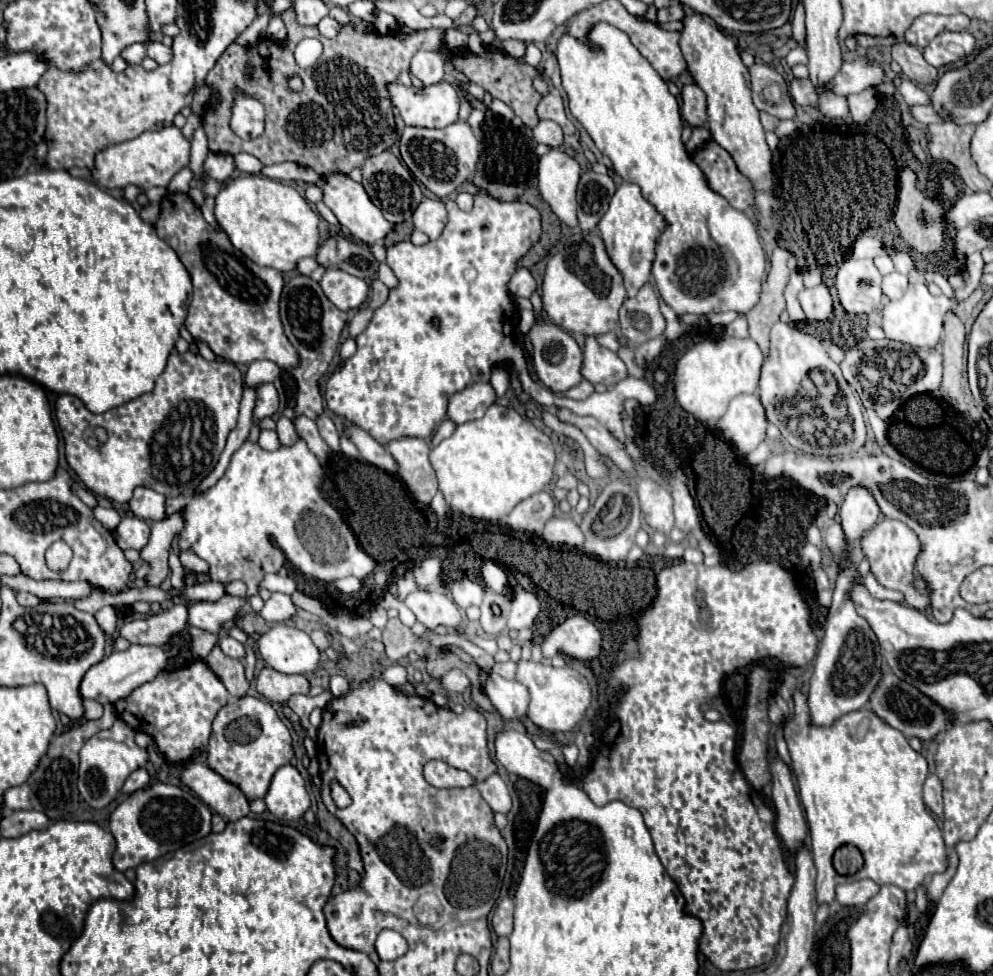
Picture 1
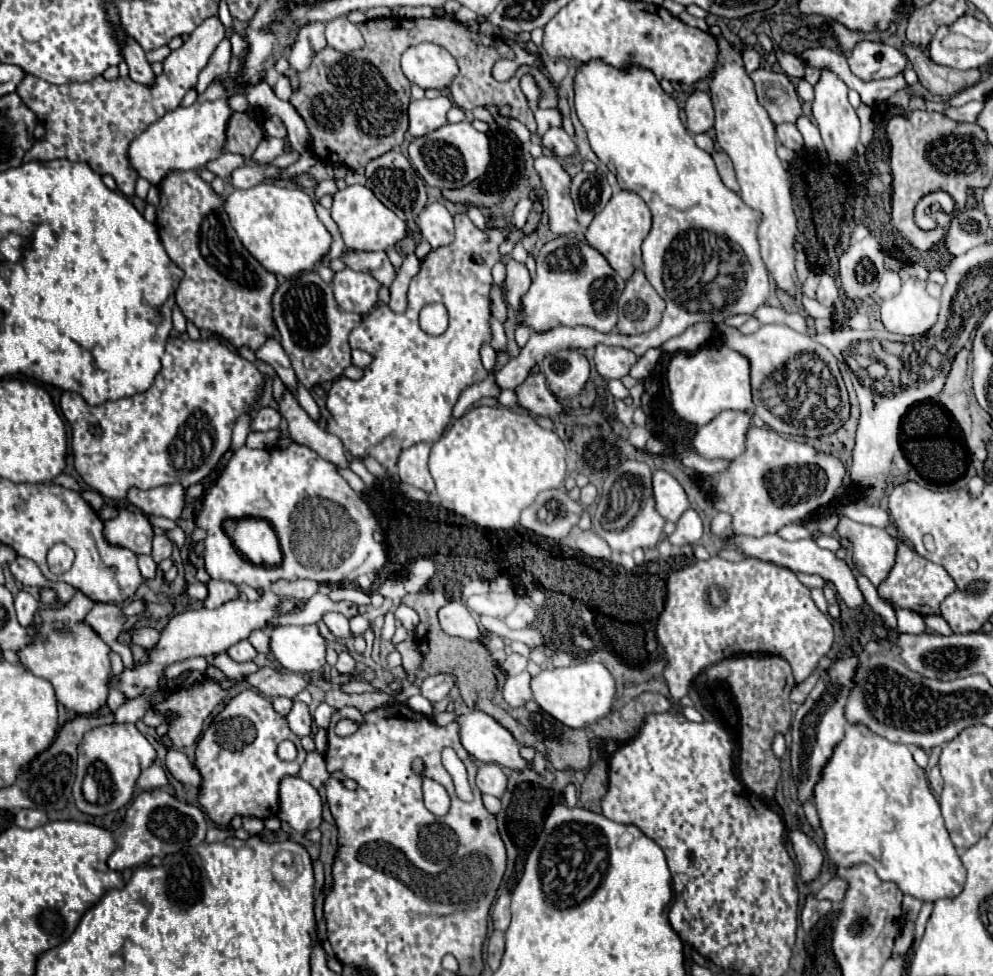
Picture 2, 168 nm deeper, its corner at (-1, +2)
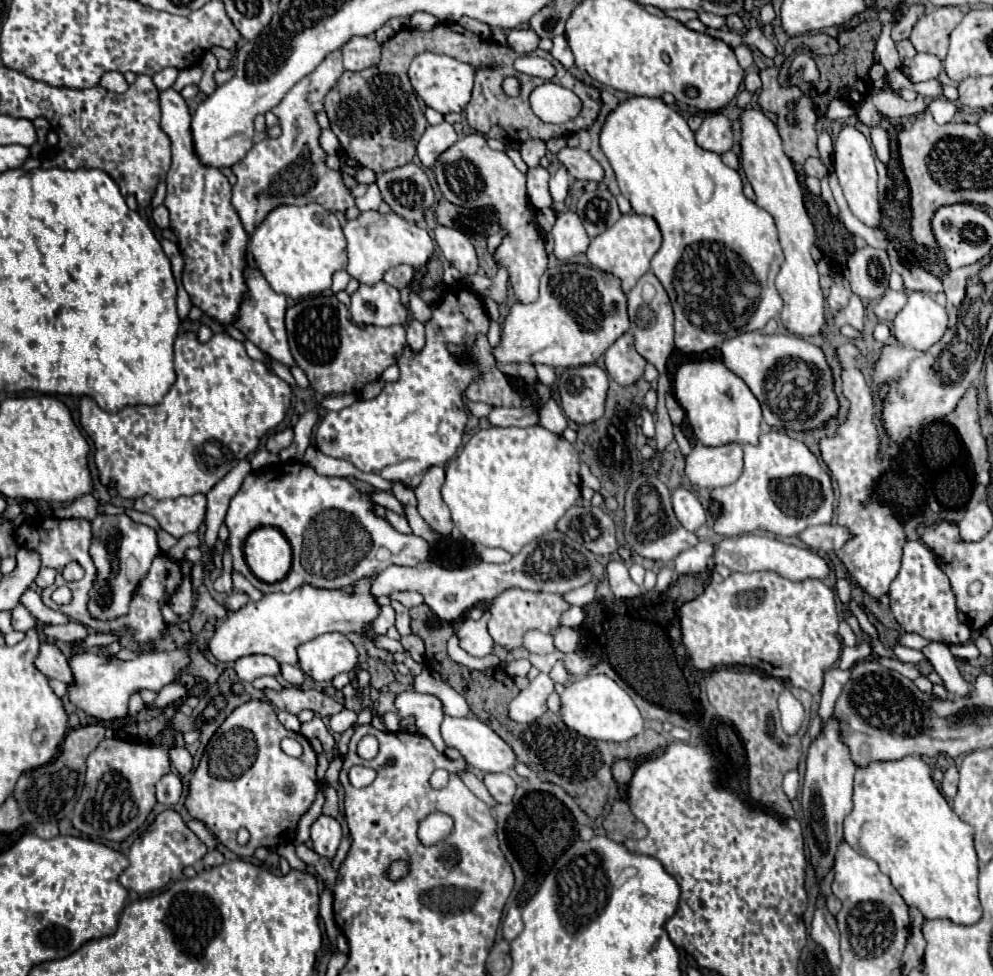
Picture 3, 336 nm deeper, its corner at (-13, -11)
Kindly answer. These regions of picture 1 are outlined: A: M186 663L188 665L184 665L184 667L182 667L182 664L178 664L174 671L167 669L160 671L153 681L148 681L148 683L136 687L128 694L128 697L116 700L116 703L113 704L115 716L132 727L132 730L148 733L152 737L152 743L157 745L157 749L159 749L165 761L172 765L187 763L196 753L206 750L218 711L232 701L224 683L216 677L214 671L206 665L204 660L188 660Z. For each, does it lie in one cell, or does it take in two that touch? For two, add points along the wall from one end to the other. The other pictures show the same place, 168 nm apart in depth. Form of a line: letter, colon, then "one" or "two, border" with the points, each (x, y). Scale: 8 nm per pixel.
A: one

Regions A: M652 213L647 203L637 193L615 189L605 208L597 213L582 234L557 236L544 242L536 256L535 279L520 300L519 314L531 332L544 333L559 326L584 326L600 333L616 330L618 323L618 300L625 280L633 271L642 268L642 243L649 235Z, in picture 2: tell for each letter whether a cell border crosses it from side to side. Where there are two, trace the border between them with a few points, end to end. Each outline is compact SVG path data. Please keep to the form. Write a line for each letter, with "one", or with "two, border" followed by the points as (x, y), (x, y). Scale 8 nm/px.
A: two, border (582, 234), (584, 240), (624, 280)

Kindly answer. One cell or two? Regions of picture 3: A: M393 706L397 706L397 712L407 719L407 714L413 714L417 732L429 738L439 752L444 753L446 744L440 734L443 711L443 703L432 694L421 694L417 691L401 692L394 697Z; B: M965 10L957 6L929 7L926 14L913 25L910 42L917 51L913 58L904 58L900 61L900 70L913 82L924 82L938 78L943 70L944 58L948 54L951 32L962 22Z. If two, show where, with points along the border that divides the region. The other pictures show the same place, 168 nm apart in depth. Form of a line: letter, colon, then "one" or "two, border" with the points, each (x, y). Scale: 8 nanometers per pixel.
A: one
B: two, border (918, 53), (930, 53), (942, 60)

